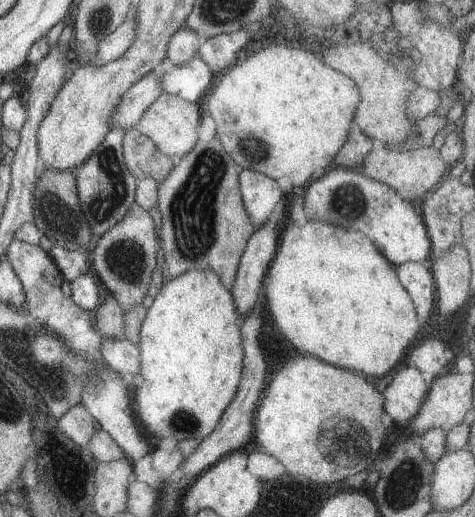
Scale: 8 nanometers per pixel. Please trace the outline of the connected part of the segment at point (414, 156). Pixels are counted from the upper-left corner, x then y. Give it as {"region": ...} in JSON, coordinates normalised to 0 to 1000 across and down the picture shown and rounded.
{"region":[[[785,273],[787,284],[768,304],[760,331],[777,344],[821,360],[857,393],[874,383],[891,383],[924,364],[937,340],[945,338],[947,321],[928,306],[924,290],[909,284],[838,292],[819,288],[811,279]]]}

